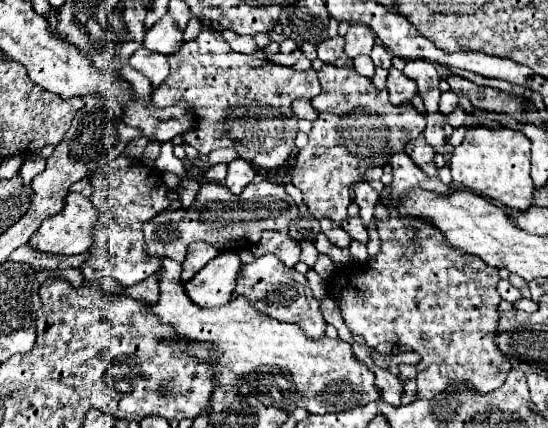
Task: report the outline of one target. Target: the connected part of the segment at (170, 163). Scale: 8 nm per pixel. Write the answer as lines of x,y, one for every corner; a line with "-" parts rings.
171,142
162,145
160,154
154,161
154,167
164,173
169,171
175,175
185,175
183,162
174,155

